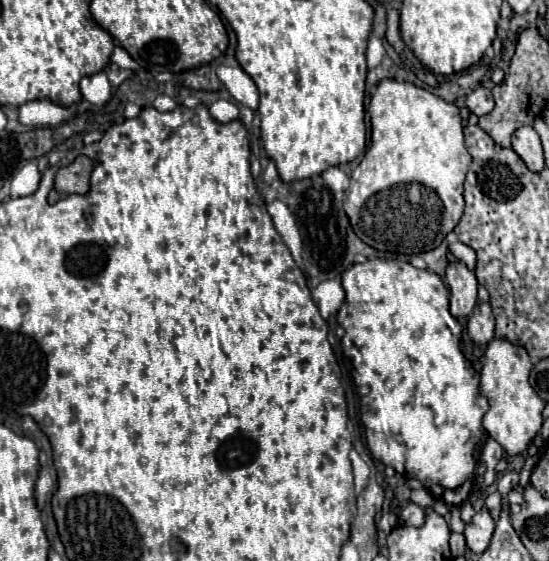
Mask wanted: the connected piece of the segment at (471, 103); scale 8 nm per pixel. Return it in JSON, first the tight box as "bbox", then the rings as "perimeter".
{"bbox":[467,86,495,116],"perimeter":[[[485,86],[475,88],[475,90],[467,96],[467,106],[469,106],[469,110],[471,110],[473,114],[477,114],[477,116],[489,114],[489,112],[493,110],[493,106],[495,106],[491,90],[485,88]]]}

